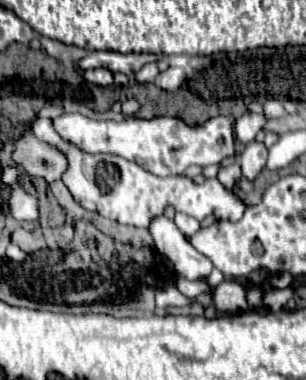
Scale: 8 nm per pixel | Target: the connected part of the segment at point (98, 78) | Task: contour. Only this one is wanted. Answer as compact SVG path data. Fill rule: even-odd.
M102 68L86 70L86 72L84 72L84 78L86 78L90 84L96 84L96 86L110 86L110 84L114 82L110 70L102 70Z

